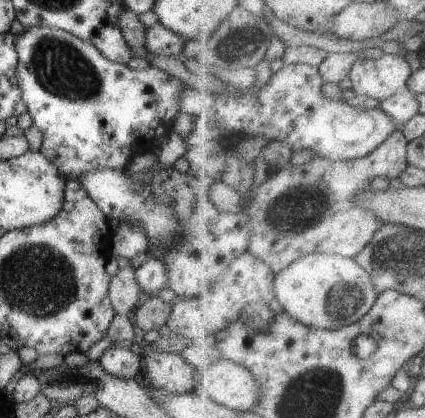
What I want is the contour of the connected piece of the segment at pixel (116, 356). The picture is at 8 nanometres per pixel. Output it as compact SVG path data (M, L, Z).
M113 344L98 359L102 369L118 378L140 378L143 362L140 353L134 349L114 346Z

